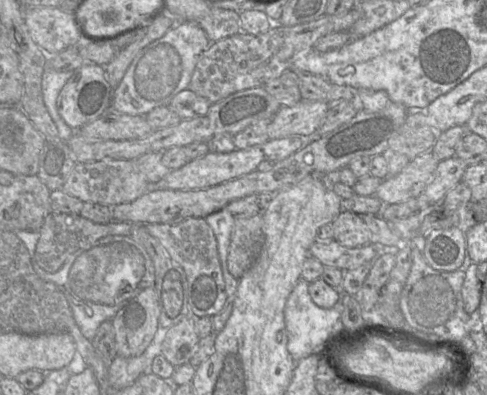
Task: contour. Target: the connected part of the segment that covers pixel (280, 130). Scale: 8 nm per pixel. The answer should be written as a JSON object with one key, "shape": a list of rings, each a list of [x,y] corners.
{"shape":[[[313,100],[281,106],[269,121],[268,138],[314,137],[328,108],[329,103]]]}

